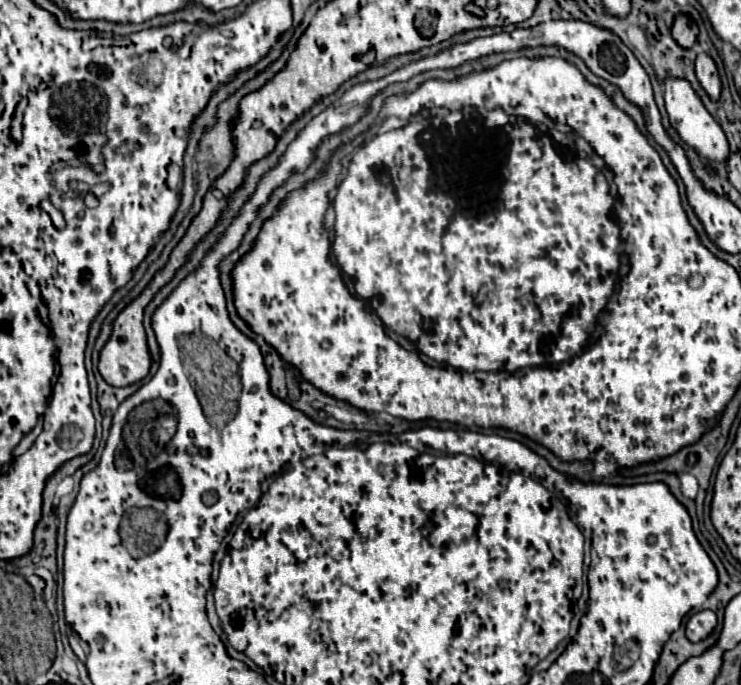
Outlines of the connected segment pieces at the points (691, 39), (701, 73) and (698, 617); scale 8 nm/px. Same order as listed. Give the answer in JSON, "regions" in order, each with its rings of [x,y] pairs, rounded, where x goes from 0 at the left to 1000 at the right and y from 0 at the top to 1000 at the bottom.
{"regions":[[[[920,20],[912,23],[907,38],[907,55],[915,61],[915,67],[934,70],[939,64],[939,53],[942,53],[939,35],[934,35],[928,23],[920,23]]],[[[942,79],[939,114],[942,114],[945,126],[953,131],[953,137],[958,140],[958,146],[966,149],[972,143],[972,111],[969,111],[966,93],[961,91],[961,85],[955,79]]],[[[961,891],[939,893],[937,899],[931,899],[931,905],[926,911],[926,931],[931,937],[945,937],[945,934],[955,931],[964,917],[966,917],[966,896]]]]}

